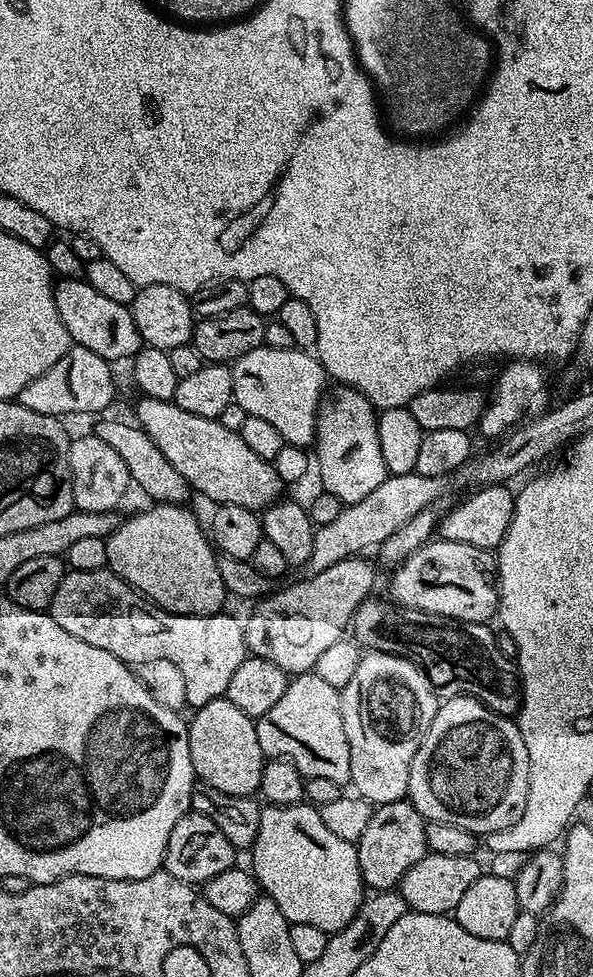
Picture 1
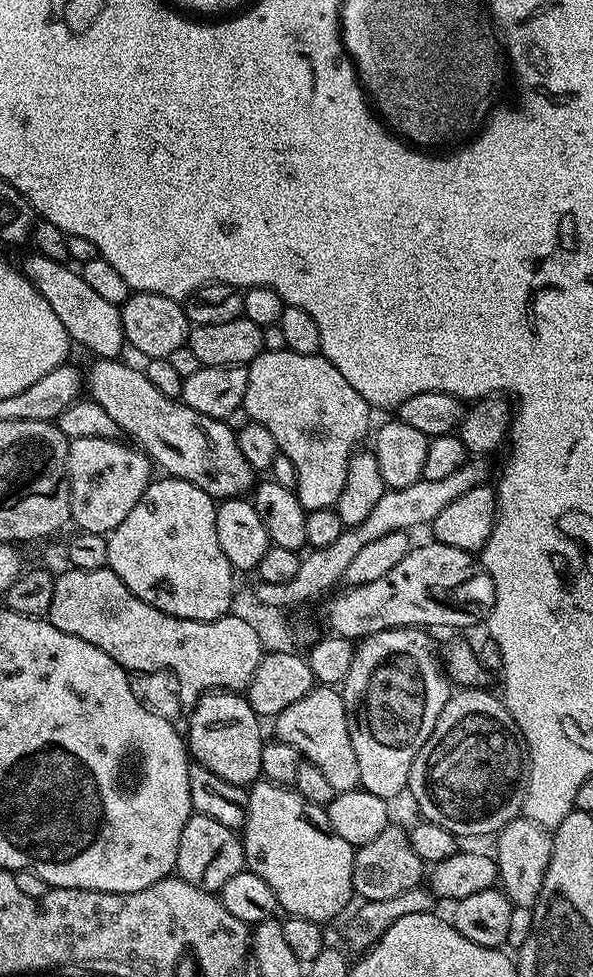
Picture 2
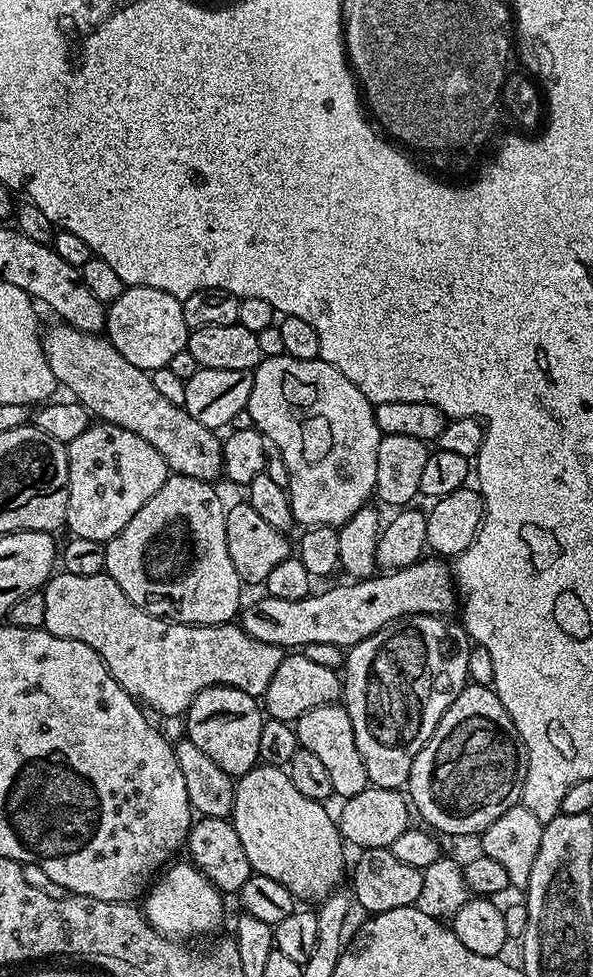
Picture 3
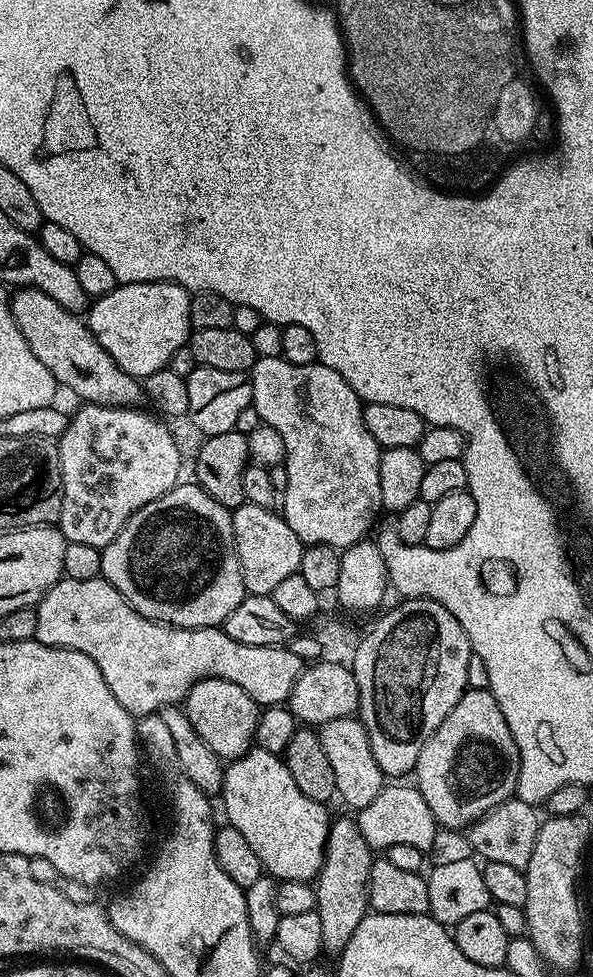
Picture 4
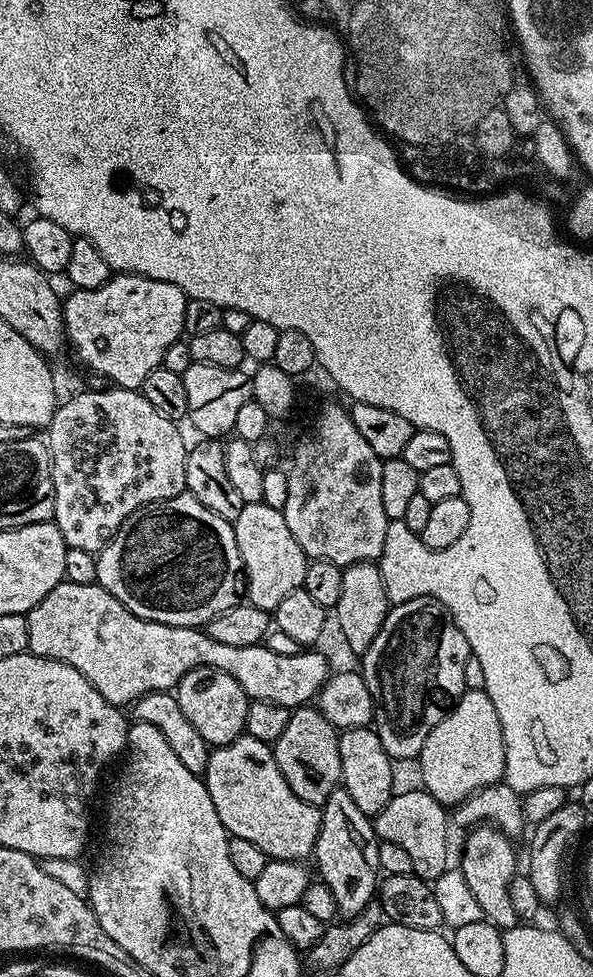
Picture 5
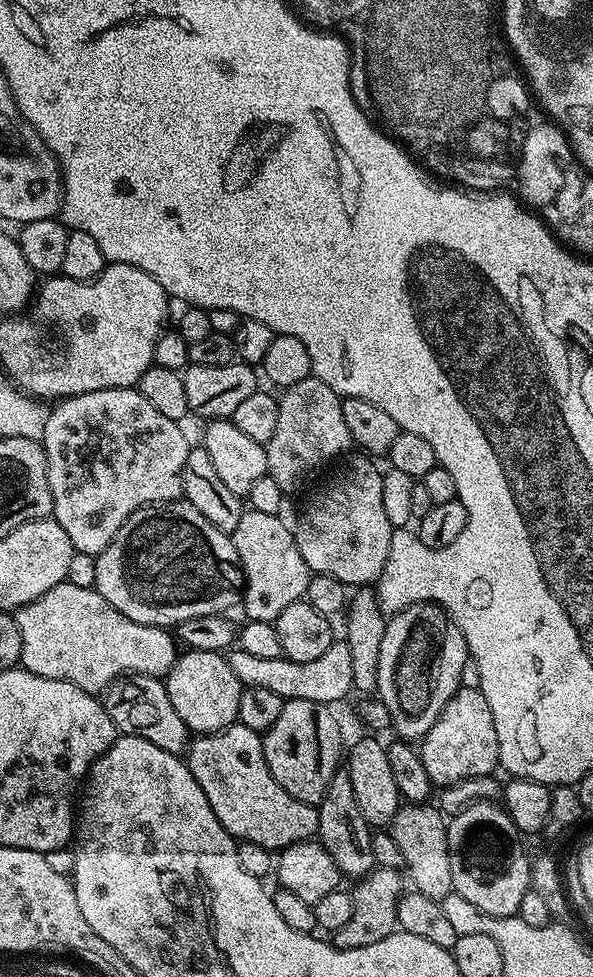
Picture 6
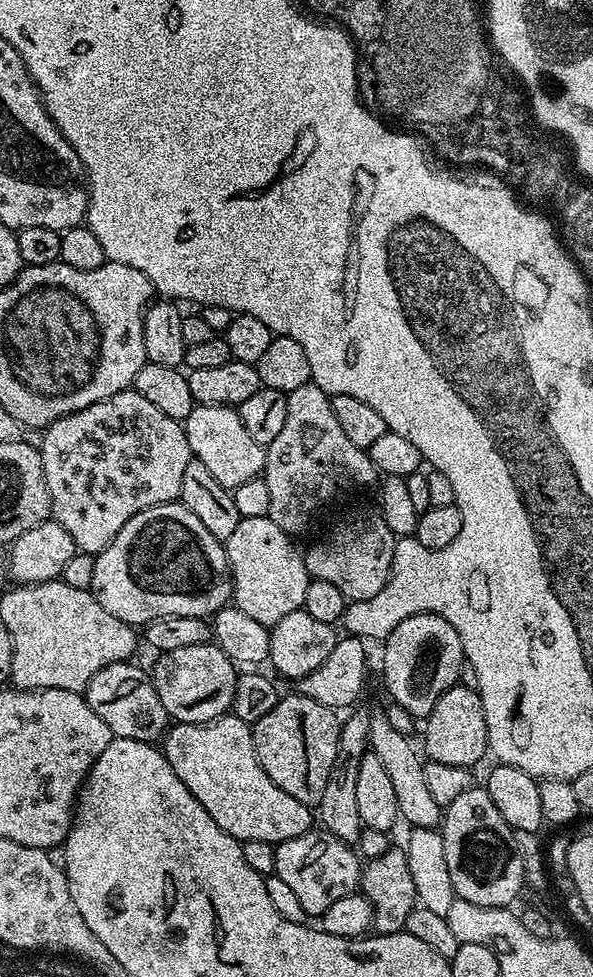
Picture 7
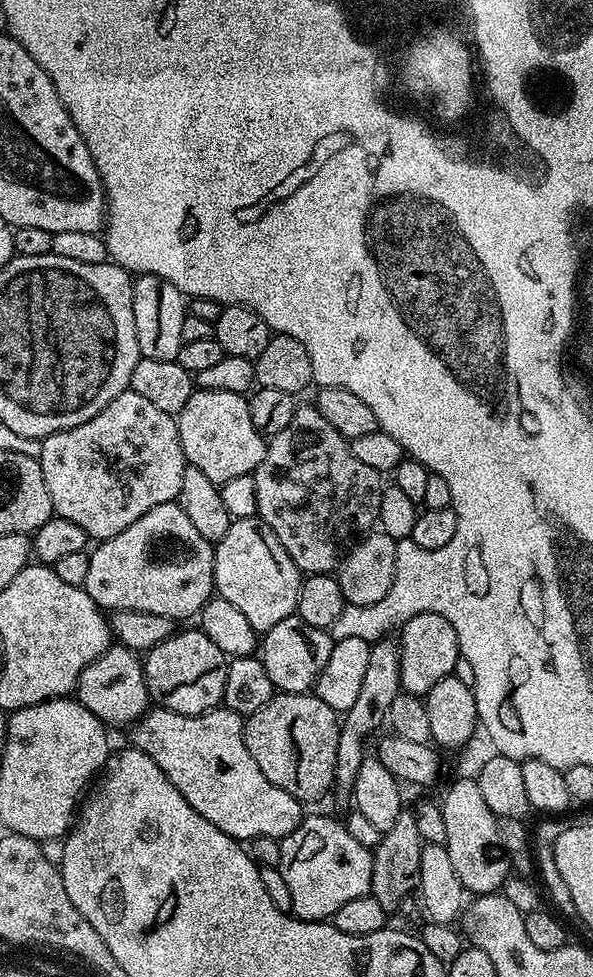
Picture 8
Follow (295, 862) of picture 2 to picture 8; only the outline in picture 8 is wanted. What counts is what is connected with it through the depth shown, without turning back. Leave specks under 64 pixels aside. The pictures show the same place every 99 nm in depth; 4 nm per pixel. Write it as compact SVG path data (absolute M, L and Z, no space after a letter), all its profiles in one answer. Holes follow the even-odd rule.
M221 706L212 708L209 712L203 712L197 716L187 716L172 712L169 708L153 707L144 713L139 720L131 725L132 740L131 747L142 750L154 758L158 770L174 782L178 794L206 818L206 822L214 822L218 830L226 835L233 836L241 842L251 842L255 836L275 836L283 838L299 826L302 819L301 801L294 799L286 790L278 790L262 770L258 770L258 762L246 750L244 741L245 717L231 709Z

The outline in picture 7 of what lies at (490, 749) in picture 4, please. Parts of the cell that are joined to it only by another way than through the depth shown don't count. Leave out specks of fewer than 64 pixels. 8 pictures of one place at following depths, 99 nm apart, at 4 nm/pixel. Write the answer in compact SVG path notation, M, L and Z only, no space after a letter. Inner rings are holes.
M459 682L447 688L434 702L434 710L423 721L424 748L422 752L428 760L442 762L446 766L462 766L471 769L489 751L488 727L486 714L482 710L480 694L474 689L468 689Z

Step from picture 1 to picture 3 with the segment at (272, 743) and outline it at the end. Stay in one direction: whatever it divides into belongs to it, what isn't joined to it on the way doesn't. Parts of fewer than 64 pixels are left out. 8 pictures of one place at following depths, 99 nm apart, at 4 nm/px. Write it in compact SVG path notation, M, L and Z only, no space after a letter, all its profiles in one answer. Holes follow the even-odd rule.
M343 703L314 706L314 710L302 714L294 721L294 727L301 748L310 750L310 754L317 756L322 766L326 766L337 797L347 798L362 794L362 790L369 787L366 766L362 762L362 754L358 754L358 742L354 742L354 726Z

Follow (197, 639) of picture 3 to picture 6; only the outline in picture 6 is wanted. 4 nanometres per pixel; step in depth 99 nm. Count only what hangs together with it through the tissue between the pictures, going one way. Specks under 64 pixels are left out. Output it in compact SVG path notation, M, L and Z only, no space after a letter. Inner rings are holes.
M67 582L46 590L34 602L15 609L16 625L22 634L20 664L42 678L65 680L93 694L105 691L115 680L129 674L167 677L178 655L178 641L167 627L139 624L126 618L95 588L83 588ZM333 642L326 654L314 658L314 662L294 662L287 656L278 658L258 658L255 654L246 654L239 650L227 653L230 670L247 687L261 687L272 690L285 700L309 700L329 706L343 698L347 692L353 691L352 679L354 678L352 663L350 662L350 646L346 642Z

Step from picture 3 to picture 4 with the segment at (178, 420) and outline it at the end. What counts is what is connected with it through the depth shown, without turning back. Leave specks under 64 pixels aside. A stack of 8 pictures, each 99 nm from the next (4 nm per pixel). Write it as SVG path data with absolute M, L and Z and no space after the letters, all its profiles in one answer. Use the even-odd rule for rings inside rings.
M37 288L13 291L10 299L18 330L22 330L22 338L26 338L34 358L38 358L38 362L42 362L42 366L50 370L50 374L61 389L69 388L77 396L77 401L85 404L104 404L108 408L134 408L141 403L139 400L145 399L141 381L135 376L126 374L126 370L122 370L122 366L118 366L118 362L110 358L110 354L92 337L92 331L77 313L58 306L58 302L50 298L50 294L42 294L42 290Z

